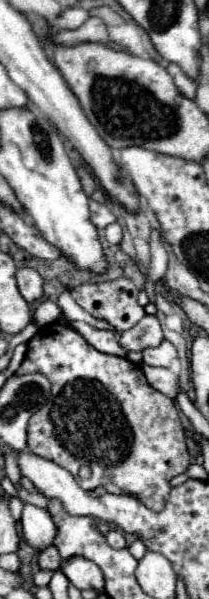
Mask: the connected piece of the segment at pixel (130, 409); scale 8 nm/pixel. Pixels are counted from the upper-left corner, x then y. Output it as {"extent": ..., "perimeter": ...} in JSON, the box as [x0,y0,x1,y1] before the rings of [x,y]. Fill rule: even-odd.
{"extent":[19,323,191,509],"perimeter":[[[49,323],[41,327],[29,341],[27,355],[19,371],[21,375],[43,373],[51,381],[53,393],[51,403],[47,403],[29,419],[27,445],[31,453],[51,459],[67,469],[85,491],[93,491],[99,485],[103,485],[109,493],[119,493],[121,489],[127,495],[135,495],[149,509],[163,509],[169,495],[167,481],[179,473],[185,473],[187,465],[191,465],[191,459],[185,445],[183,423],[173,399],[155,391],[145,381],[139,365],[127,361],[125,357],[105,355],[95,347],[89,347],[89,343],[85,343],[85,339],[81,339],[81,335],[77,335],[77,331],[73,331],[71,327]],[[79,467],[89,467],[91,477],[81,479]]]}

